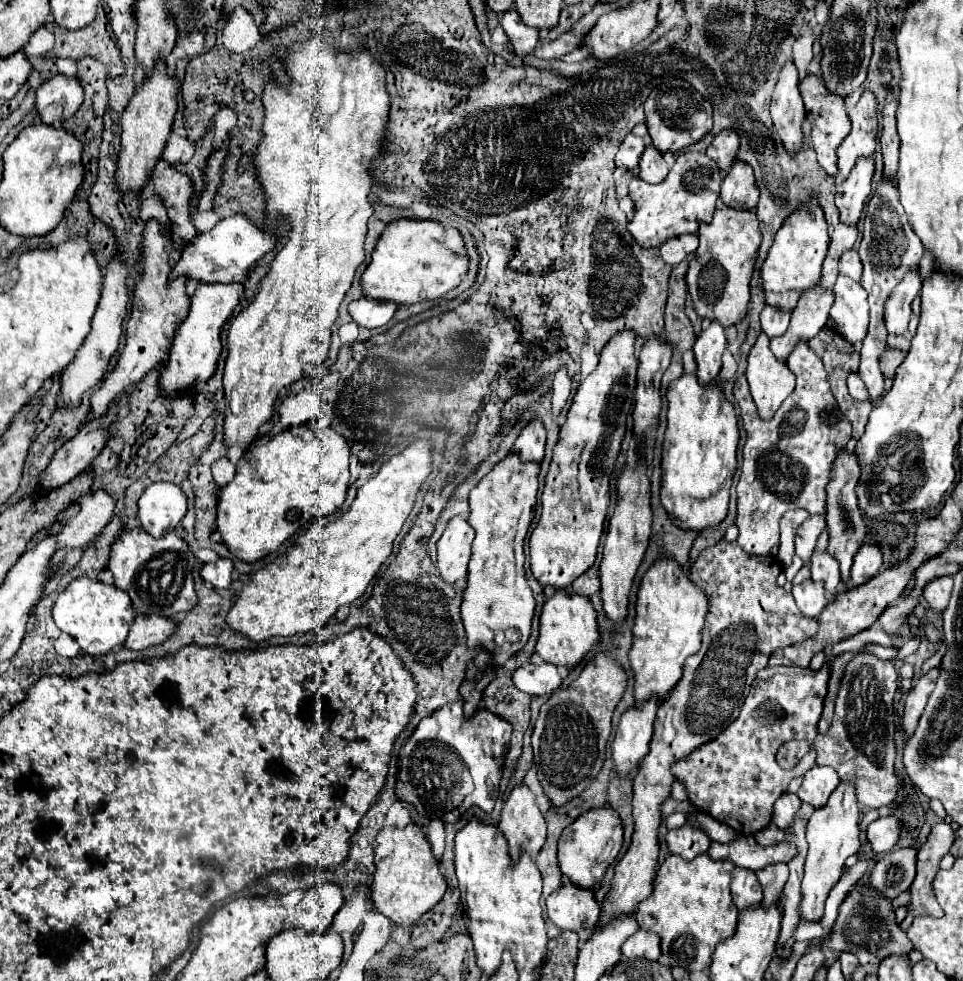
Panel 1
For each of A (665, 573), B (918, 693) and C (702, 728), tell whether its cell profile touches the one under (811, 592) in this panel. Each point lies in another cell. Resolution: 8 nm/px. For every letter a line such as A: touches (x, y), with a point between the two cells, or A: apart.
A: apart
B: apart
C: touches (798, 609)

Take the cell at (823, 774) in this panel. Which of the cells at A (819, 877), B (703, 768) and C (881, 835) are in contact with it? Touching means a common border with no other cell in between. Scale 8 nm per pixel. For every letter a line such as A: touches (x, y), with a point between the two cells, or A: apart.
A: touches (829, 796)
B: touches (808, 769)
C: apart

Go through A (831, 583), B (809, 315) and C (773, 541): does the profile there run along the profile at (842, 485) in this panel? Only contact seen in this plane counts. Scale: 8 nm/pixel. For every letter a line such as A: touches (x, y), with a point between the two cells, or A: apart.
A: touches (837, 561)
B: apart
C: touches (829, 480)

